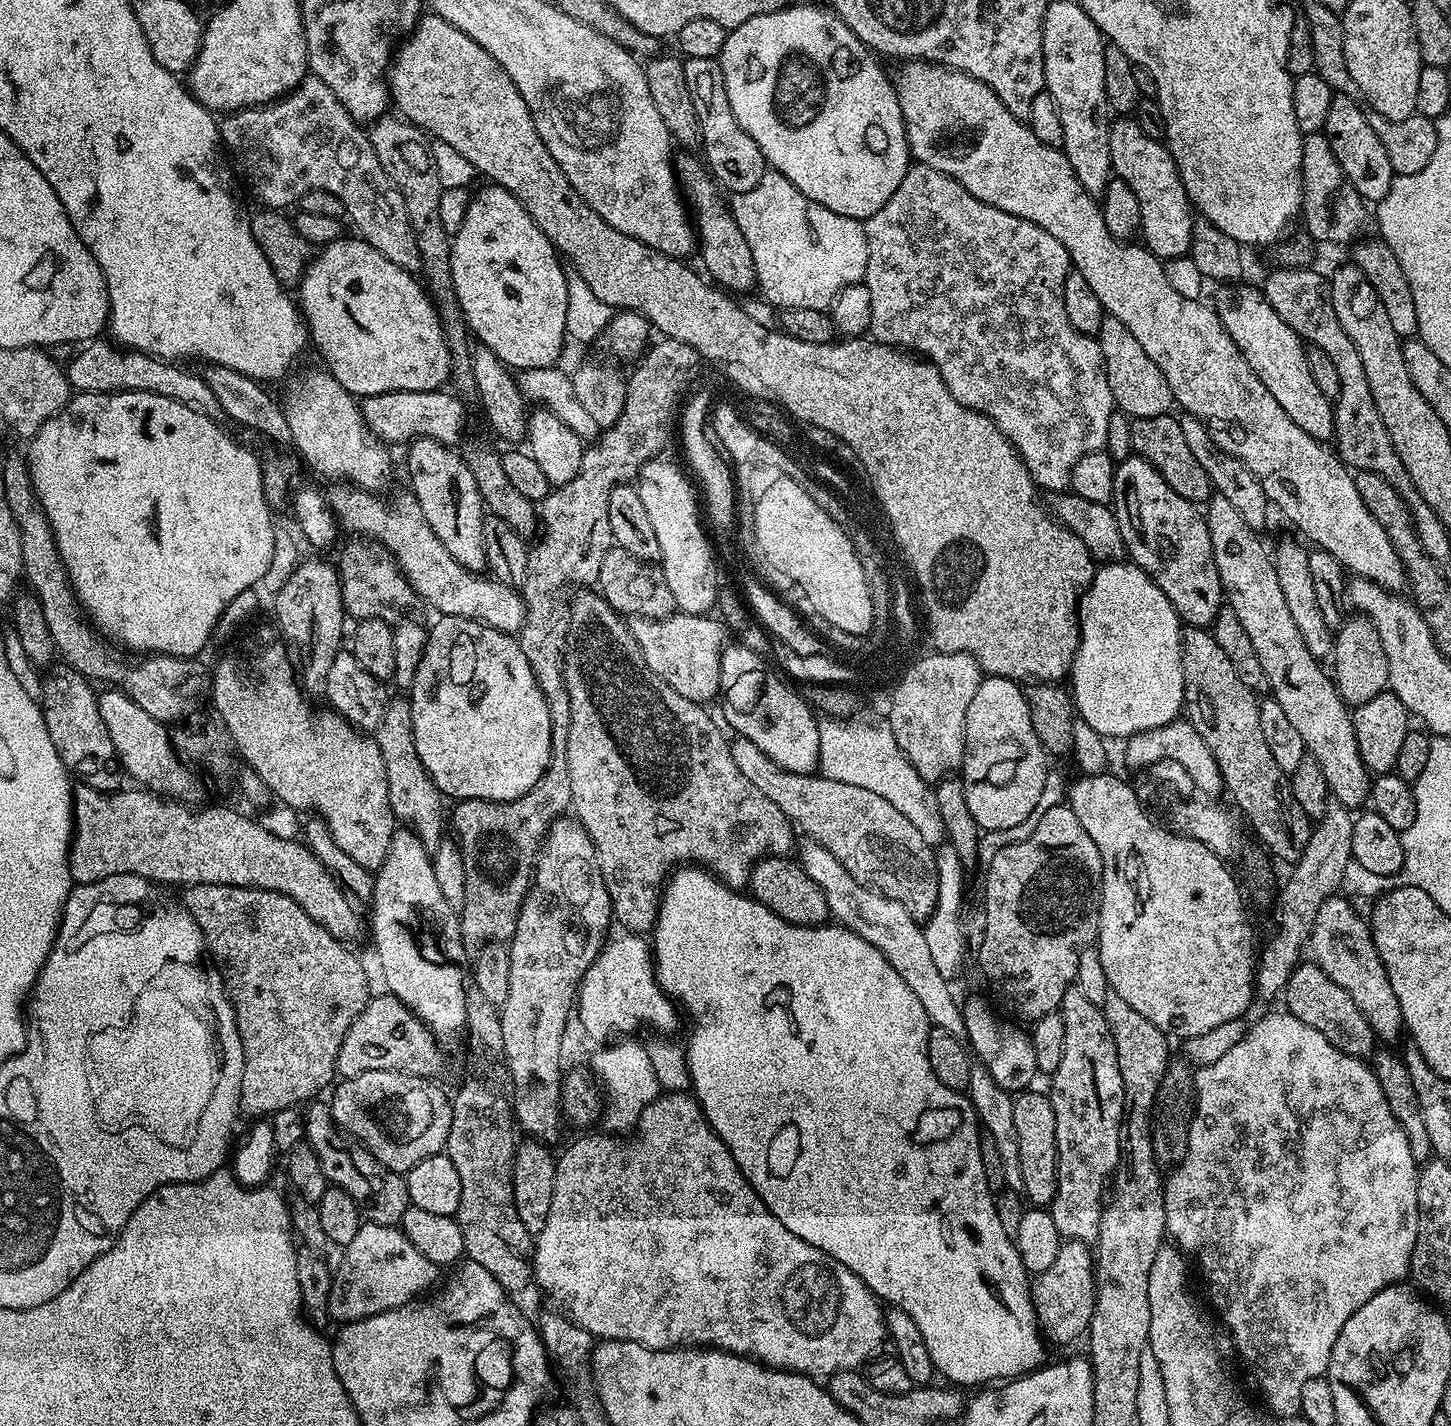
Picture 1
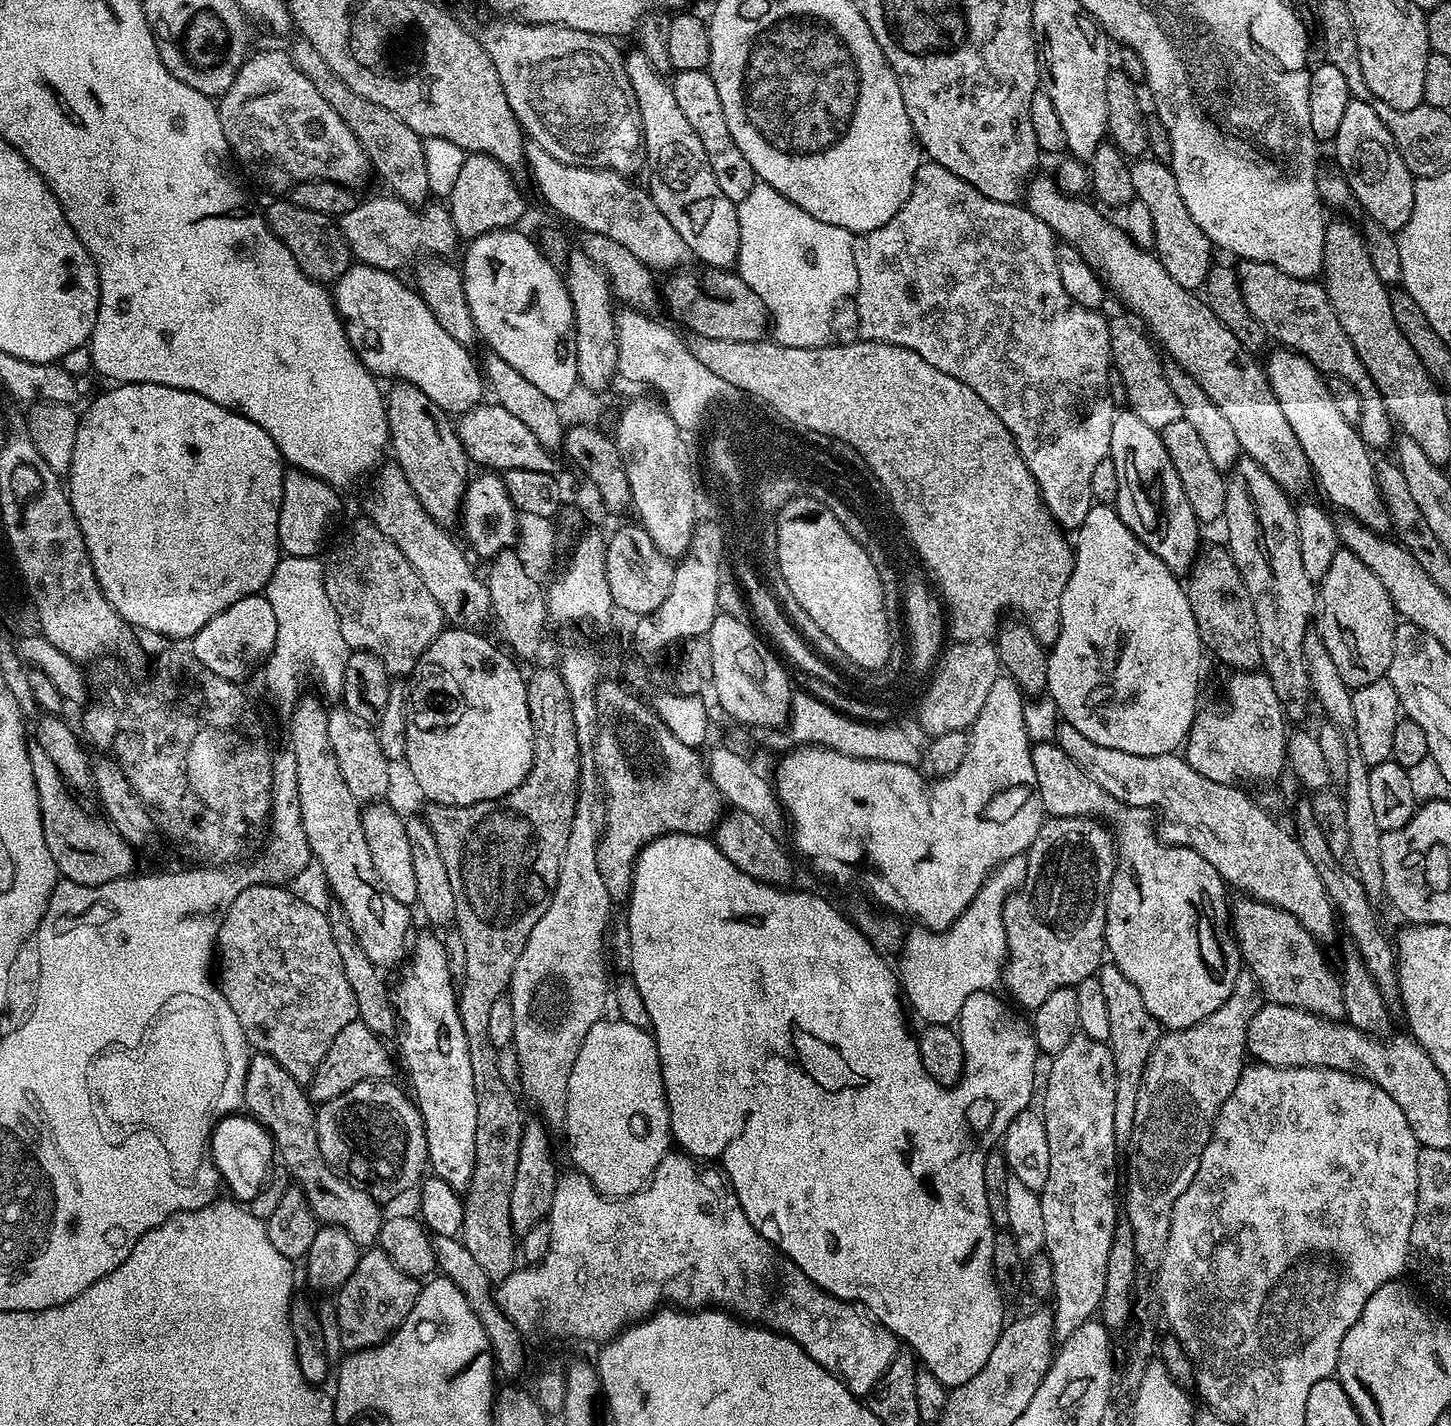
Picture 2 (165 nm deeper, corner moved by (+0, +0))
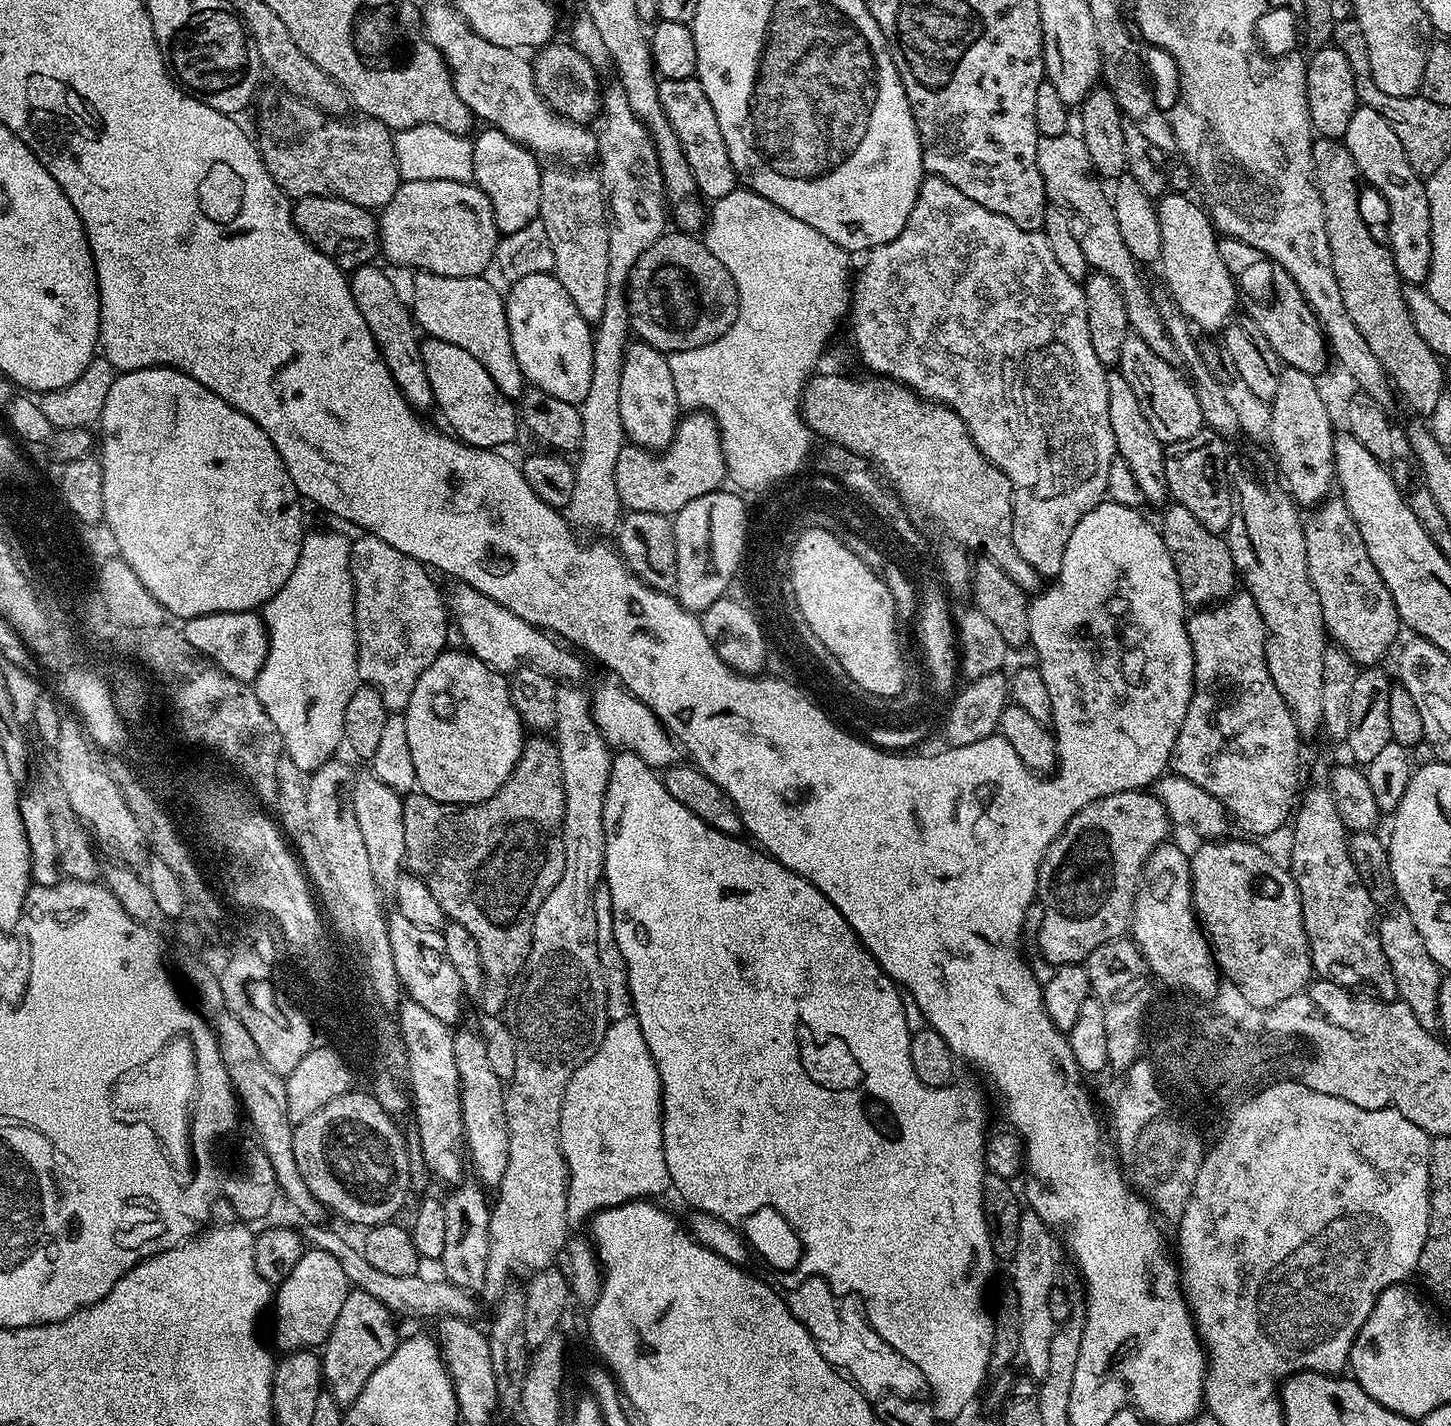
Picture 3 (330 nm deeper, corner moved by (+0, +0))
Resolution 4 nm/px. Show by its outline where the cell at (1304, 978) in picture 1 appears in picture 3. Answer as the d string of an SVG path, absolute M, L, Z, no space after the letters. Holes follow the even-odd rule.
M1216 838L1191 853L1192 907L1212 946L1216 963L1227 978L1236 978L1252 1004L1267 1010L1308 988L1313 979L1312 955L1304 929L1302 902L1291 871L1251 839Z

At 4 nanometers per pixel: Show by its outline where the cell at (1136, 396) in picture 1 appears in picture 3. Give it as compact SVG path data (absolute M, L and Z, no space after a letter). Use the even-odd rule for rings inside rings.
M1128 335L1123 345L1118 370L1130 382L1138 403L1142 405L1142 414L1146 414L1146 422L1158 434L1160 443L1167 446L1174 442L1182 442L1182 438L1194 438L1204 429L1202 409L1191 383L1185 373L1176 369L1177 365L1170 360L1163 360L1146 346L1142 338Z

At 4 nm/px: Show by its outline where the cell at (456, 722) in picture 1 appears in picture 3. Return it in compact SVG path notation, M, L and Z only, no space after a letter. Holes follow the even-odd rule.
M445 650L430 662L422 678L418 678L414 694L410 694L410 702L402 715L419 791L439 804L480 804L510 778L524 749L526 729L518 710L514 710L512 689L505 673L495 672L467 650L459 651Z

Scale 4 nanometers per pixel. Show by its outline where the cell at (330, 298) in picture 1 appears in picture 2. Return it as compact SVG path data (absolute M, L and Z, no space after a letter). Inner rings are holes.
M356 262L335 281L336 312L344 321L350 346L373 376L393 376L393 381L418 386L418 390L422 390L422 394L426 394L434 406L442 406L442 410L449 414L468 412L486 396L486 380L481 365L468 353L471 351L465 345L454 342L454 338L450 338L450 334L438 326L438 318L434 318L430 306L426 306L415 287L408 285L407 288L398 277L391 272Z

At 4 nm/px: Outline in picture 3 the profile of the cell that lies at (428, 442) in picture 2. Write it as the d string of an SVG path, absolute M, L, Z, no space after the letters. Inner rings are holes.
M375 263L363 264L361 268L351 273L352 297L362 314L366 318L366 326L370 326L370 334L380 351L380 357L386 362L398 390L404 396L404 401L413 410L432 408L434 404L434 390L430 390L430 378L426 378L426 366L422 362L422 343L418 335L416 321L409 305L396 293L392 280L376 268Z

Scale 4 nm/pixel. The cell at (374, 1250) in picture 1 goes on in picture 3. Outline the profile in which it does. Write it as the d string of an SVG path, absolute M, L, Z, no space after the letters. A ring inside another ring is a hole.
M359 1290L349 1291L346 1302L342 1302L342 1310L338 1310L334 1330L322 1345L324 1384L341 1406L352 1404L354 1398L362 1394L362 1386L370 1382L370 1374L394 1354L398 1343L395 1323L392 1311L382 1306L378 1298Z

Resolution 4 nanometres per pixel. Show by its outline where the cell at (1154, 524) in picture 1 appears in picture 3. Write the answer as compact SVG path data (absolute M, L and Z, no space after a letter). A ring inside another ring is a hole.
M1119 370L1108 373L1108 401L1110 402L1110 430L1114 430L1116 455L1130 466L1130 474L1134 474L1134 482L1138 482L1138 490L1145 501L1163 505L1169 499L1166 482L1166 462L1164 461L1165 445L1160 443L1158 434L1154 434L1150 422L1146 422L1146 414L1142 414L1142 405L1138 403L1130 382Z

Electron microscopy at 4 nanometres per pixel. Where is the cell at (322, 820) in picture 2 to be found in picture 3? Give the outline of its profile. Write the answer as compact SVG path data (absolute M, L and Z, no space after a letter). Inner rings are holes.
M399 914L391 917L388 934L390 950L394 952L394 970L398 972L407 999L418 1002L418 1006L423 1006L430 1014L434 1014L438 1022L455 1025L454 1022L459 1018L466 1000L458 973L454 971L450 958L446 958L446 942L443 935L435 928L414 926L410 918Z

